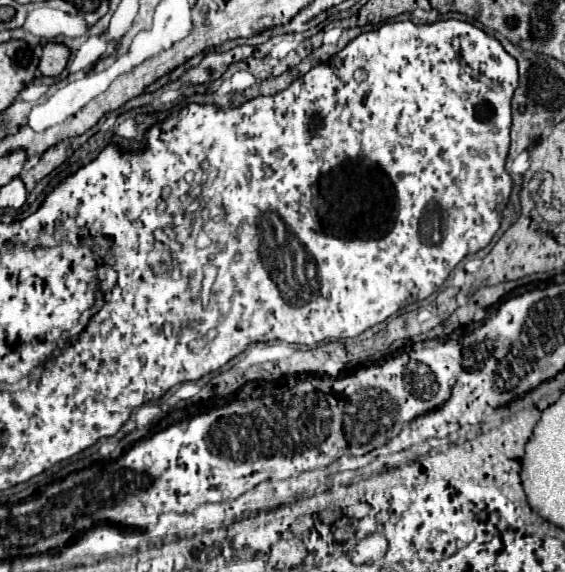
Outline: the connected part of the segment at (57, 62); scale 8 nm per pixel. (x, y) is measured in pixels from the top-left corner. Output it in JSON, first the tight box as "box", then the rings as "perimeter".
{"box":[38,42,70,76],"perimeter":[[[46,42],[38,68],[44,76],[58,76],[66,68],[68,56],[70,56],[70,50],[68,50],[66,44]]]}

